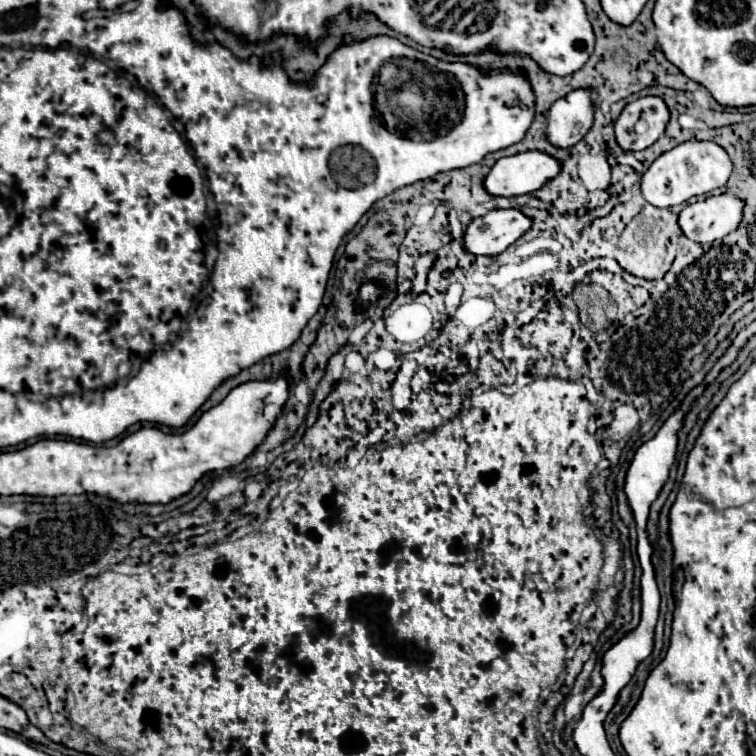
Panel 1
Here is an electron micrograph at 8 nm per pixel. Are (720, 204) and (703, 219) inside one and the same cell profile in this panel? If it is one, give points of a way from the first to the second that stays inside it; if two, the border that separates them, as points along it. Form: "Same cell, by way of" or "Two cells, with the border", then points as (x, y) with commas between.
Same cell, by way of (711, 213)

